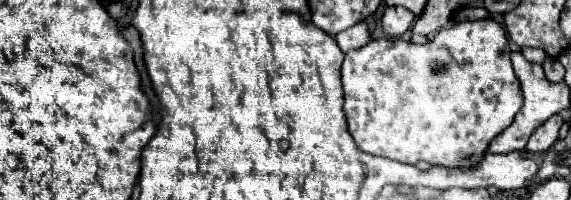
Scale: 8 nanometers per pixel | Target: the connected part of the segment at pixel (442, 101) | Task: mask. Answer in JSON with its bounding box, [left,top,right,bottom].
[341,18,523,168]

